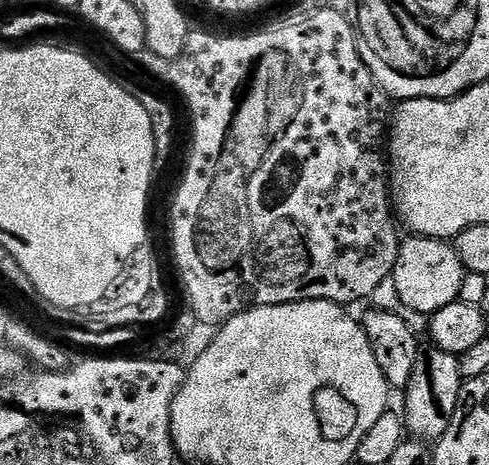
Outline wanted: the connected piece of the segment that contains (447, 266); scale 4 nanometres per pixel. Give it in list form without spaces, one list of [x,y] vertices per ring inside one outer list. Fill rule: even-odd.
[[[413,234],[408,238],[402,239],[401,248],[397,251],[397,261],[393,267],[391,278],[395,282],[395,290],[399,290],[399,298],[403,302],[403,306],[407,306],[411,310],[426,314],[443,310],[443,306],[452,304],[454,300],[460,297],[463,278],[466,273],[465,268],[461,264],[461,259],[457,256],[457,249],[452,243],[434,240],[432,236]]]

